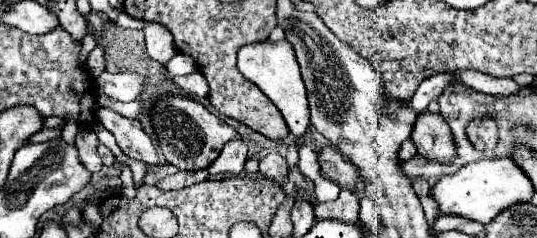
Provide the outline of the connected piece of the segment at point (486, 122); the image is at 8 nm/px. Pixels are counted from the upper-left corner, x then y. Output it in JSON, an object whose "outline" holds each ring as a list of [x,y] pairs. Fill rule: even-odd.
{"outline":[[[490,115],[472,119],[466,125],[466,135],[470,139],[470,143],[478,149],[478,151],[488,151],[494,149],[498,143],[498,129],[496,129],[496,119]]]}

